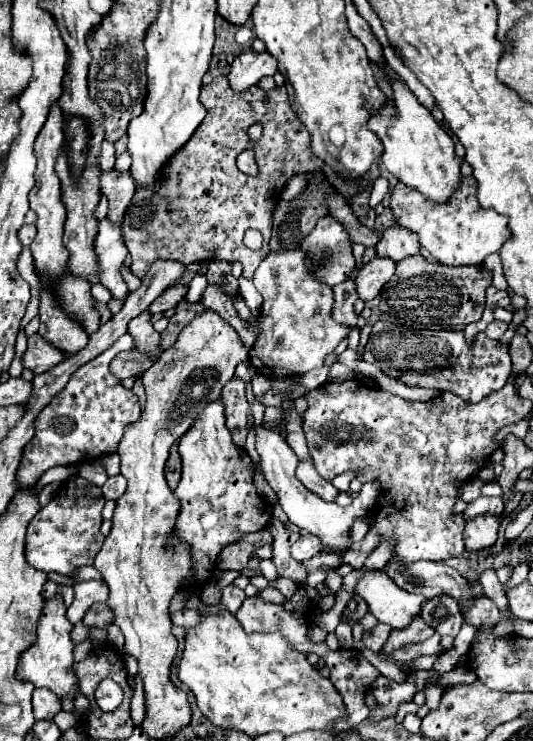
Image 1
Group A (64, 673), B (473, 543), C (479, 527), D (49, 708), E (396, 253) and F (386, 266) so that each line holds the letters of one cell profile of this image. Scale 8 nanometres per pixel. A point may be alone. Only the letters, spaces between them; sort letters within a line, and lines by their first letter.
A
B C
D
E
F

